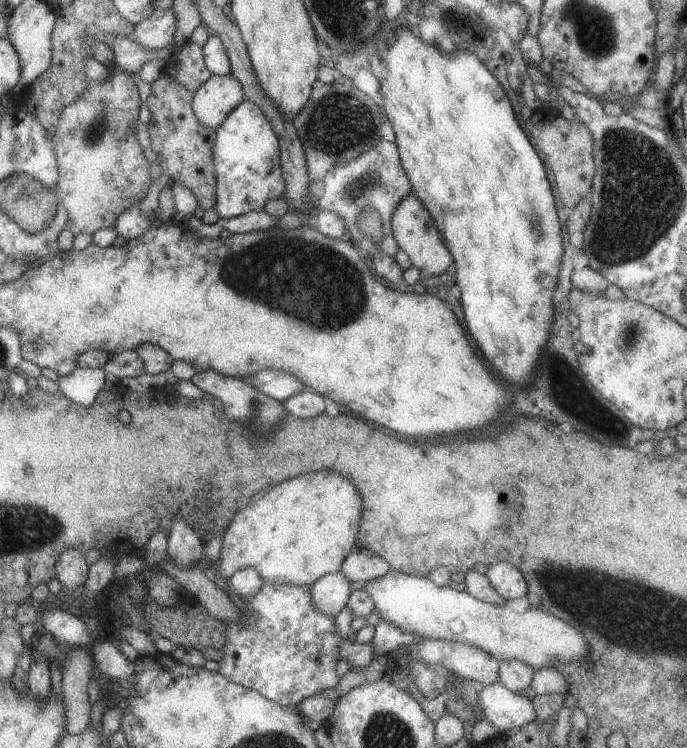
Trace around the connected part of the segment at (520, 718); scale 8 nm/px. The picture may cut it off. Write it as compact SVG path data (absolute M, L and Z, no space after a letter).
M499 682L479 687L483 719L499 732L521 728L536 720L532 700L509 691Z

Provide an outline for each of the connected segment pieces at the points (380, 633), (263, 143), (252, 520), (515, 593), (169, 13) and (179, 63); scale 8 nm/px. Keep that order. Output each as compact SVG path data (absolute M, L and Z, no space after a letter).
M381 619L375 626L374 636L371 638L369 644L374 656L388 656L396 649L422 642L425 639L431 638L423 638L419 634L403 631L401 628Z
M245 98L229 112L214 132L211 150L216 183L214 210L219 219L228 220L250 211L259 212L264 210L267 200L284 194L285 180L279 164L279 138L259 106Z
M331 470L307 472L273 486L255 504L240 506L221 536L219 568L214 584L219 590L227 588L228 579L244 567L257 570L263 582L313 585L321 576L337 573L343 560L358 546L361 523L361 496L355 486L341 474Z
M497 562L493 566L487 566L484 576L495 593L505 601L525 596L526 584L521 572L507 562Z
M153 8L153 12L137 23L131 38L147 50L159 50L169 46L175 34L175 14L170 8Z
M187 42L178 47L171 61L175 82L179 82L192 94L212 76L205 67L202 48L197 44Z

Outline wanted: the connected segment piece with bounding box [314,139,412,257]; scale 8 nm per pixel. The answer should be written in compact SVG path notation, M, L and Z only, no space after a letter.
M380 139L371 150L363 152L361 156L327 170L322 182L324 184L323 194L321 194L319 200L314 202L316 210L331 210L331 212L335 212L340 218L343 218L347 236L353 235L353 230L358 231L354 221L357 220L357 214L363 208L367 207L377 212L383 228L383 238L381 238L377 248L381 254L393 257L399 248L392 236L390 219L399 202L412 192L409 180L407 180L407 176L401 168L395 144Z

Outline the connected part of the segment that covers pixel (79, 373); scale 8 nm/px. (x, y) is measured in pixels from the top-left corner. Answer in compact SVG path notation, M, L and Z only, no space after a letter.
M76 367L67 376L58 376L57 385L70 402L90 406L105 384L105 374L101 368Z

